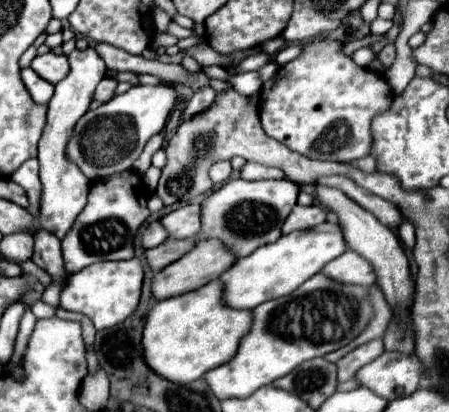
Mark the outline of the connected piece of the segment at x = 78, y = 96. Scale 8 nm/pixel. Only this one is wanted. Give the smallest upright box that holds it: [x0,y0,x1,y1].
[38,48,106,240]

